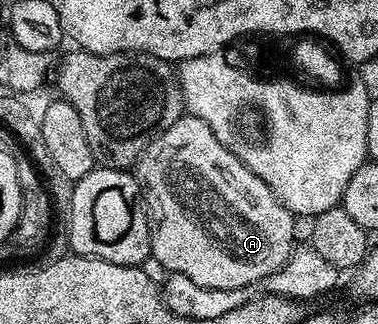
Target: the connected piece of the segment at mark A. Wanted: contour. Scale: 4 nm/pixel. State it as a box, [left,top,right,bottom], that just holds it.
[135,115,295,289]

